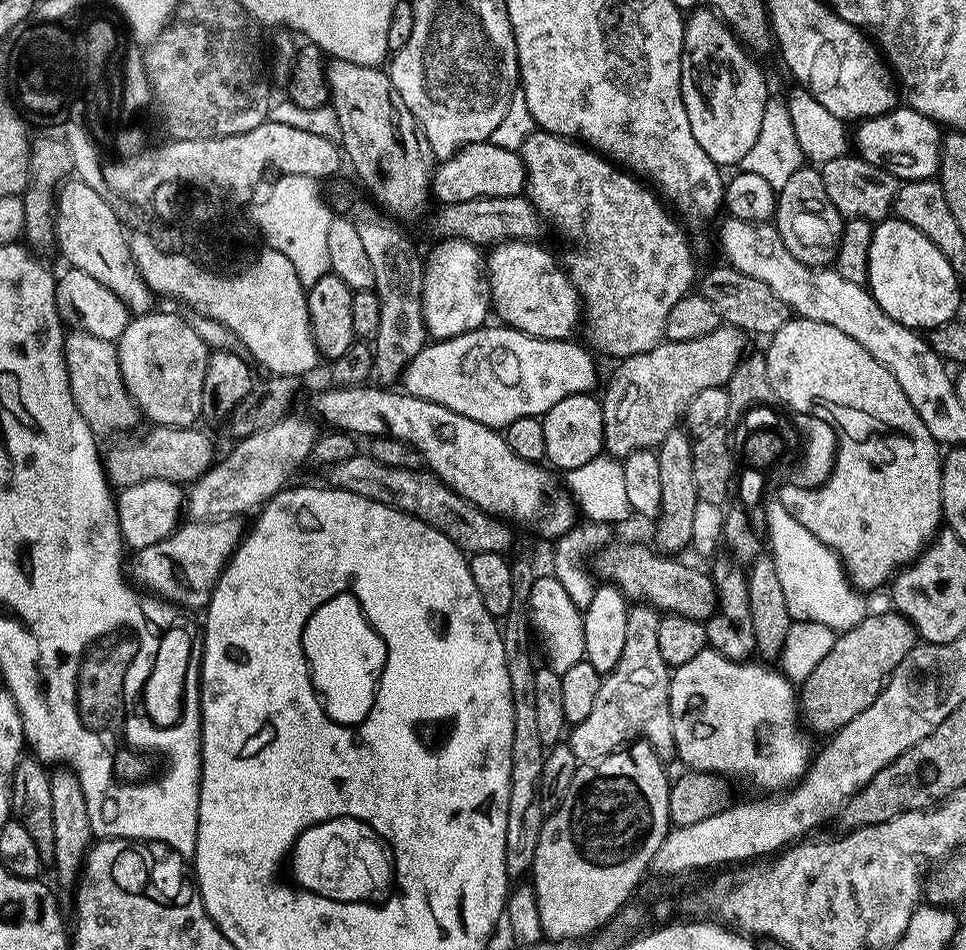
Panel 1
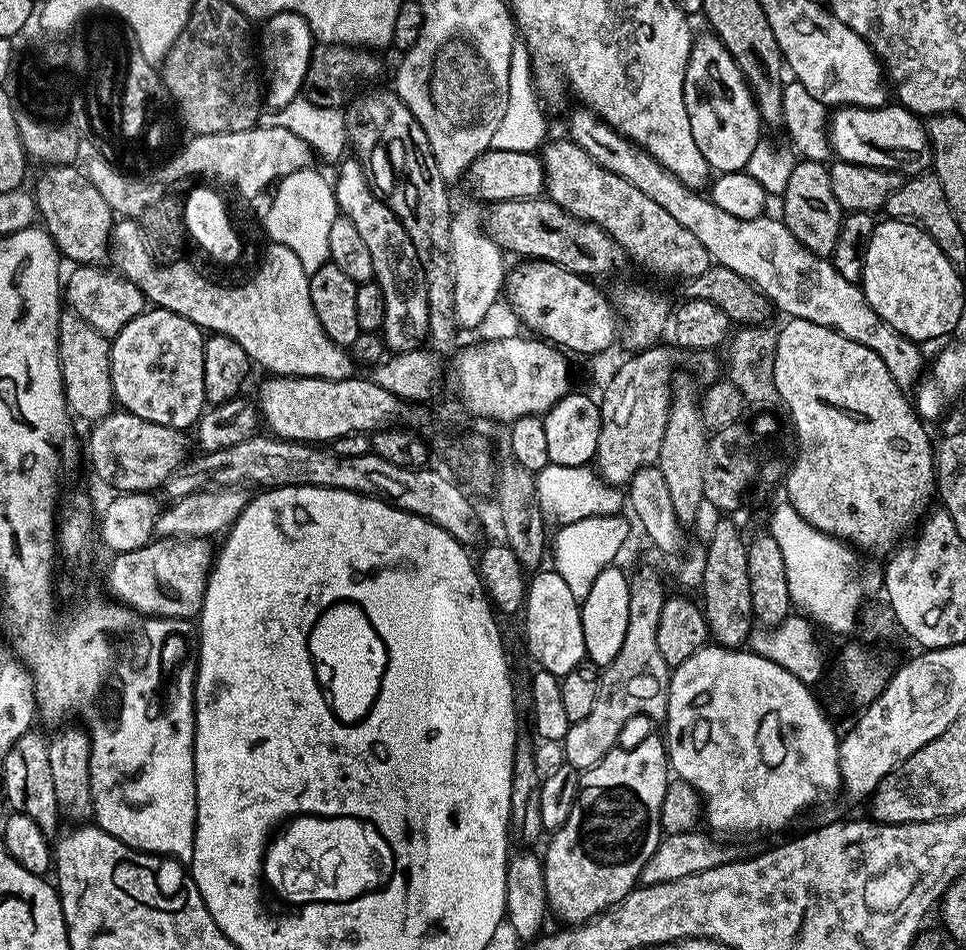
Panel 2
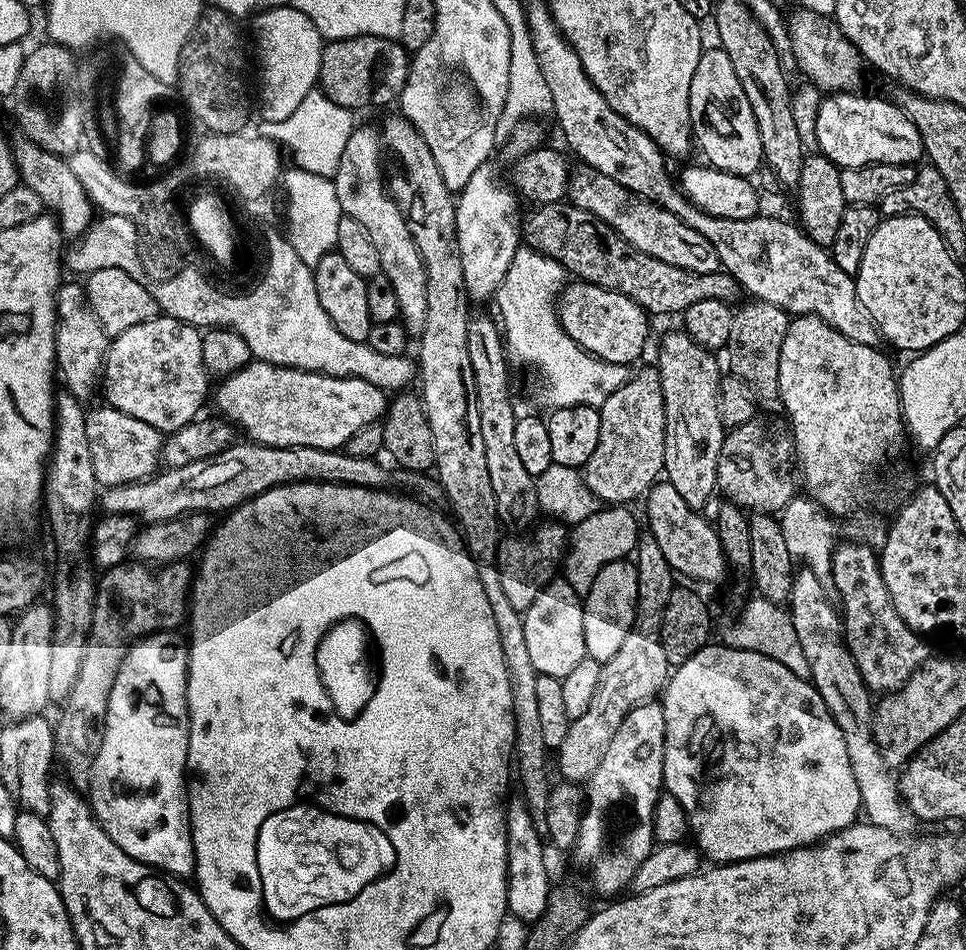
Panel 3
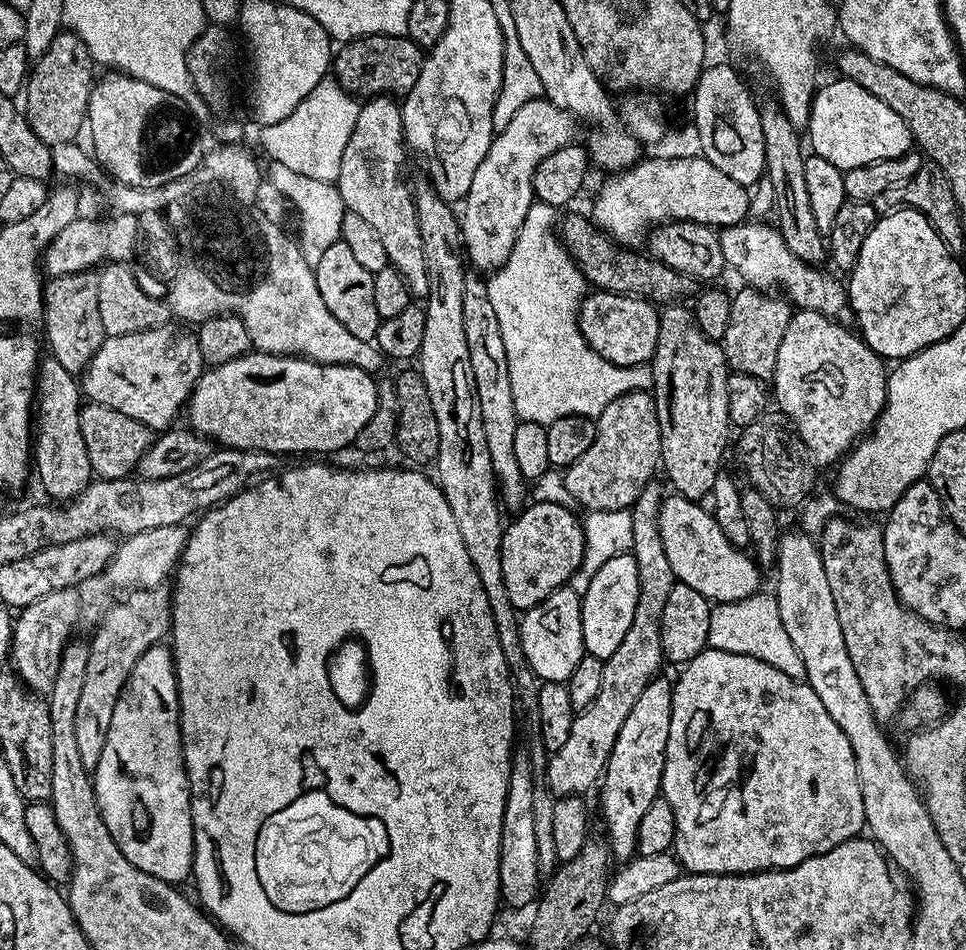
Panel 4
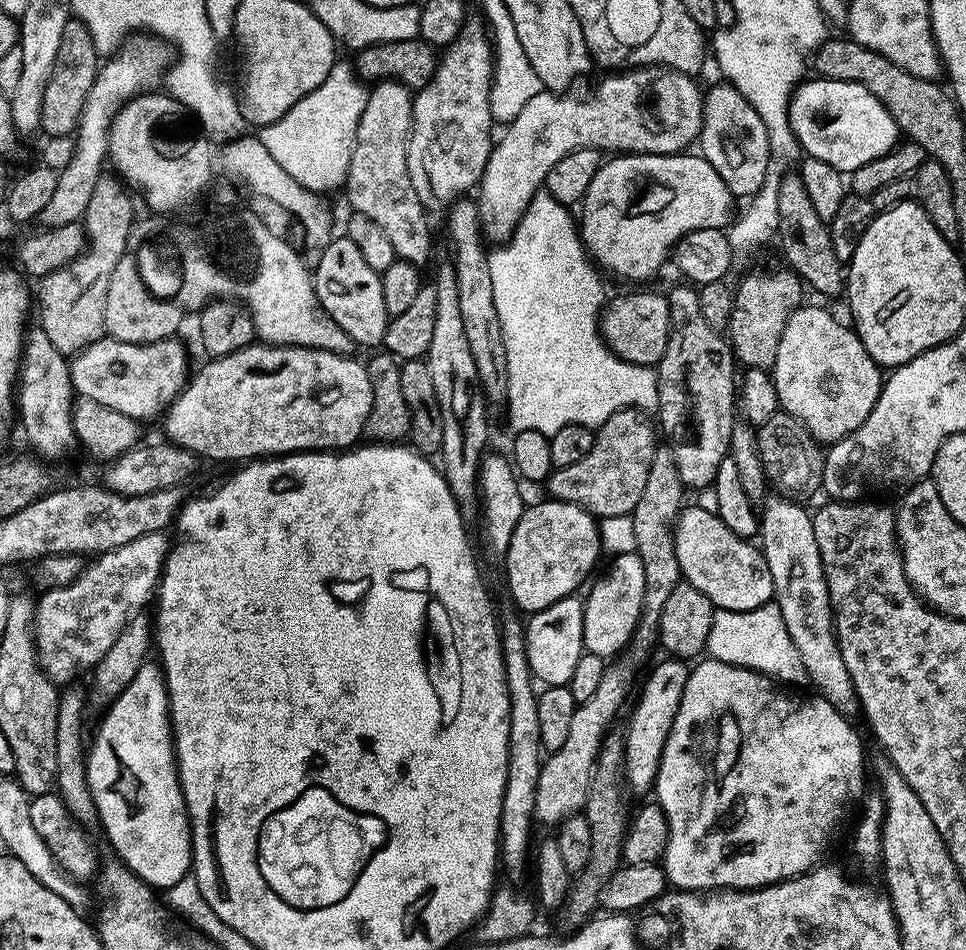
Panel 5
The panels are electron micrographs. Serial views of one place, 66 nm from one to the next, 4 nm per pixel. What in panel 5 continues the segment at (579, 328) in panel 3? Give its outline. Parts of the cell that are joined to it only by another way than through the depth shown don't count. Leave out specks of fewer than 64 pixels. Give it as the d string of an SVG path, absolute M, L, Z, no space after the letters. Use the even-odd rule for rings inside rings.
M632 292L605 303L600 313L600 334L616 355L631 364L647 368L660 363L670 334L670 306L667 295L656 292Z

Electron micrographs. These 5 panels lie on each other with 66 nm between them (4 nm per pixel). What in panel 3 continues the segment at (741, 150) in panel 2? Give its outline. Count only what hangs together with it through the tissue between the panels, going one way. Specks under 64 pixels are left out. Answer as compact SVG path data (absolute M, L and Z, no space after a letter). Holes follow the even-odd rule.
M719 46L704 50L694 70L694 78L690 78L690 122L692 135L697 149L704 151L704 156L713 168L721 168L723 172L739 176L755 177L761 171L764 155L762 154L762 138L758 138L758 122L754 122L754 110L750 110L750 101L742 90L742 82L738 82L738 74L734 74L734 66L730 58Z

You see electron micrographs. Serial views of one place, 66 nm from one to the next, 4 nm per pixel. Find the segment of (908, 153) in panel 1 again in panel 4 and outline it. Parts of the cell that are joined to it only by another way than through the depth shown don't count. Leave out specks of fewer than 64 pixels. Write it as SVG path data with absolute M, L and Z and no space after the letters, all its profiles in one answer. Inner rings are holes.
M843 78L835 79L830 81L825 88L824 85L817 87L806 113L806 119L808 119L806 140L810 148L810 143L812 143L811 151L815 155L826 158L826 162L834 162L834 166L838 166L841 170L847 170L872 164L875 160L898 158L902 154L913 151L914 141L906 122L902 122L902 118L898 118L898 114L894 114L894 110L890 110L886 102L874 98L870 90L862 90L858 82L850 82Z

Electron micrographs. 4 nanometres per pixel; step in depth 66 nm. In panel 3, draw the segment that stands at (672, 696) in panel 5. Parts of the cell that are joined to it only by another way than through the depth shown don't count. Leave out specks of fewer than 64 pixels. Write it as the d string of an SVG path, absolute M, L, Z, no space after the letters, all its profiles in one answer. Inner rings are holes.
M645 702L638 705L634 710L630 710L630 714L626 714L622 726L610 742L610 750L606 750L598 770L586 781L584 817L580 823L578 838L570 850L570 856L576 859L578 867L588 868L588 876L592 879L591 891L593 893L596 891L600 896L608 896L604 898L612 898L623 893L631 885L638 866L642 866L642 862L646 862L646 858L652 853L654 806L664 788L665 734L663 703Z

